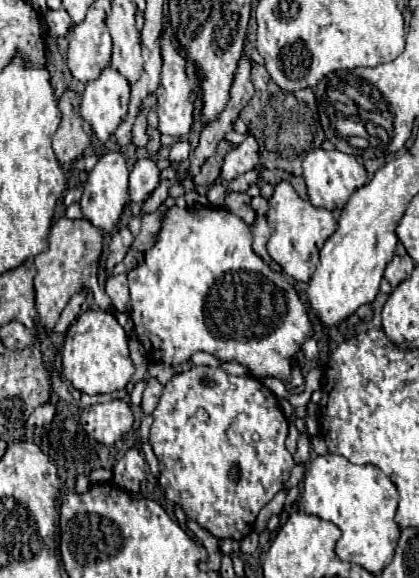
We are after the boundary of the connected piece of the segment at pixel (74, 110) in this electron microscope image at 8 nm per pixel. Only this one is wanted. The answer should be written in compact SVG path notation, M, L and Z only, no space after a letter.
M68 89L60 101L58 107L62 111L62 123L52 137L52 147L62 165L72 163L76 157L84 153L84 149L92 141L92 129L88 123L80 117L80 97L72 89Z

